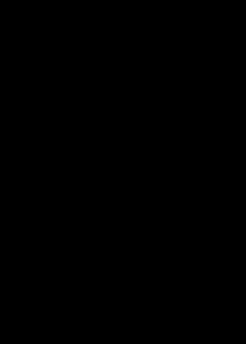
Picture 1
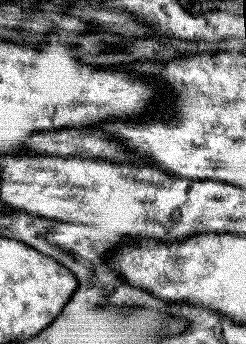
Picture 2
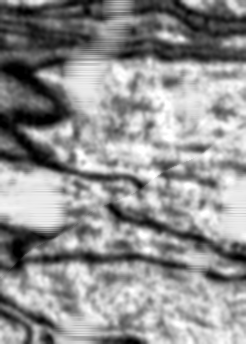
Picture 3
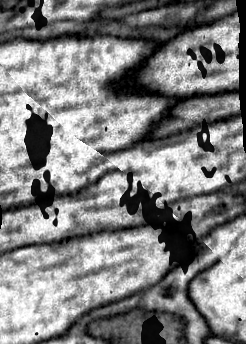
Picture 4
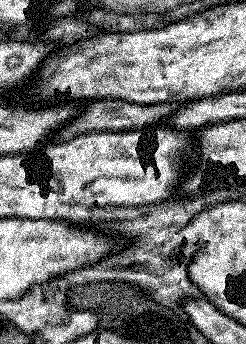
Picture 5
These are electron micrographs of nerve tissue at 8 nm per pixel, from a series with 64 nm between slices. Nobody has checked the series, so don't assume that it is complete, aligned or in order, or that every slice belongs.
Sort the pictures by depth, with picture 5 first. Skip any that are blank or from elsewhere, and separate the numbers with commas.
5, 2, 4, 3

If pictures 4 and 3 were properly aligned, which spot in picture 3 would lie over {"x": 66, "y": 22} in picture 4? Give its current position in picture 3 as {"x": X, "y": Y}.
{"x": 148, "y": 46}

